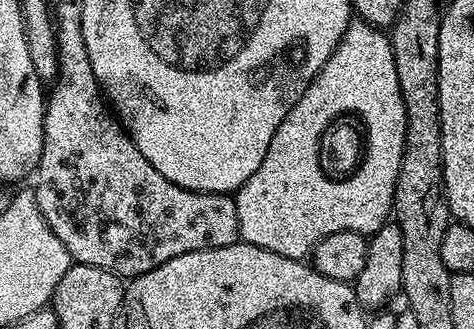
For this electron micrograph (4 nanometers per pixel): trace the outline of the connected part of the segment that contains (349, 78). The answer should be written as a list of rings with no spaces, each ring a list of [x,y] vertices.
[[[364,21],[350,22],[343,33],[339,45],[331,53],[327,65],[313,78],[309,88],[295,101],[295,105],[283,117],[283,125],[275,129],[275,137],[271,137],[271,145],[267,145],[267,157],[259,164],[259,169],[247,177],[247,181],[235,193],[237,212],[239,213],[240,238],[244,242],[255,245],[259,249],[267,249],[271,253],[279,253],[283,257],[304,260],[312,256],[313,249],[319,241],[323,241],[331,233],[354,231],[363,236],[370,236],[378,231],[390,218],[393,209],[395,181],[399,177],[399,165],[403,161],[403,141],[407,133],[407,113],[403,105],[403,97],[399,93],[399,73],[395,73],[395,53],[390,36],[380,27]]]

